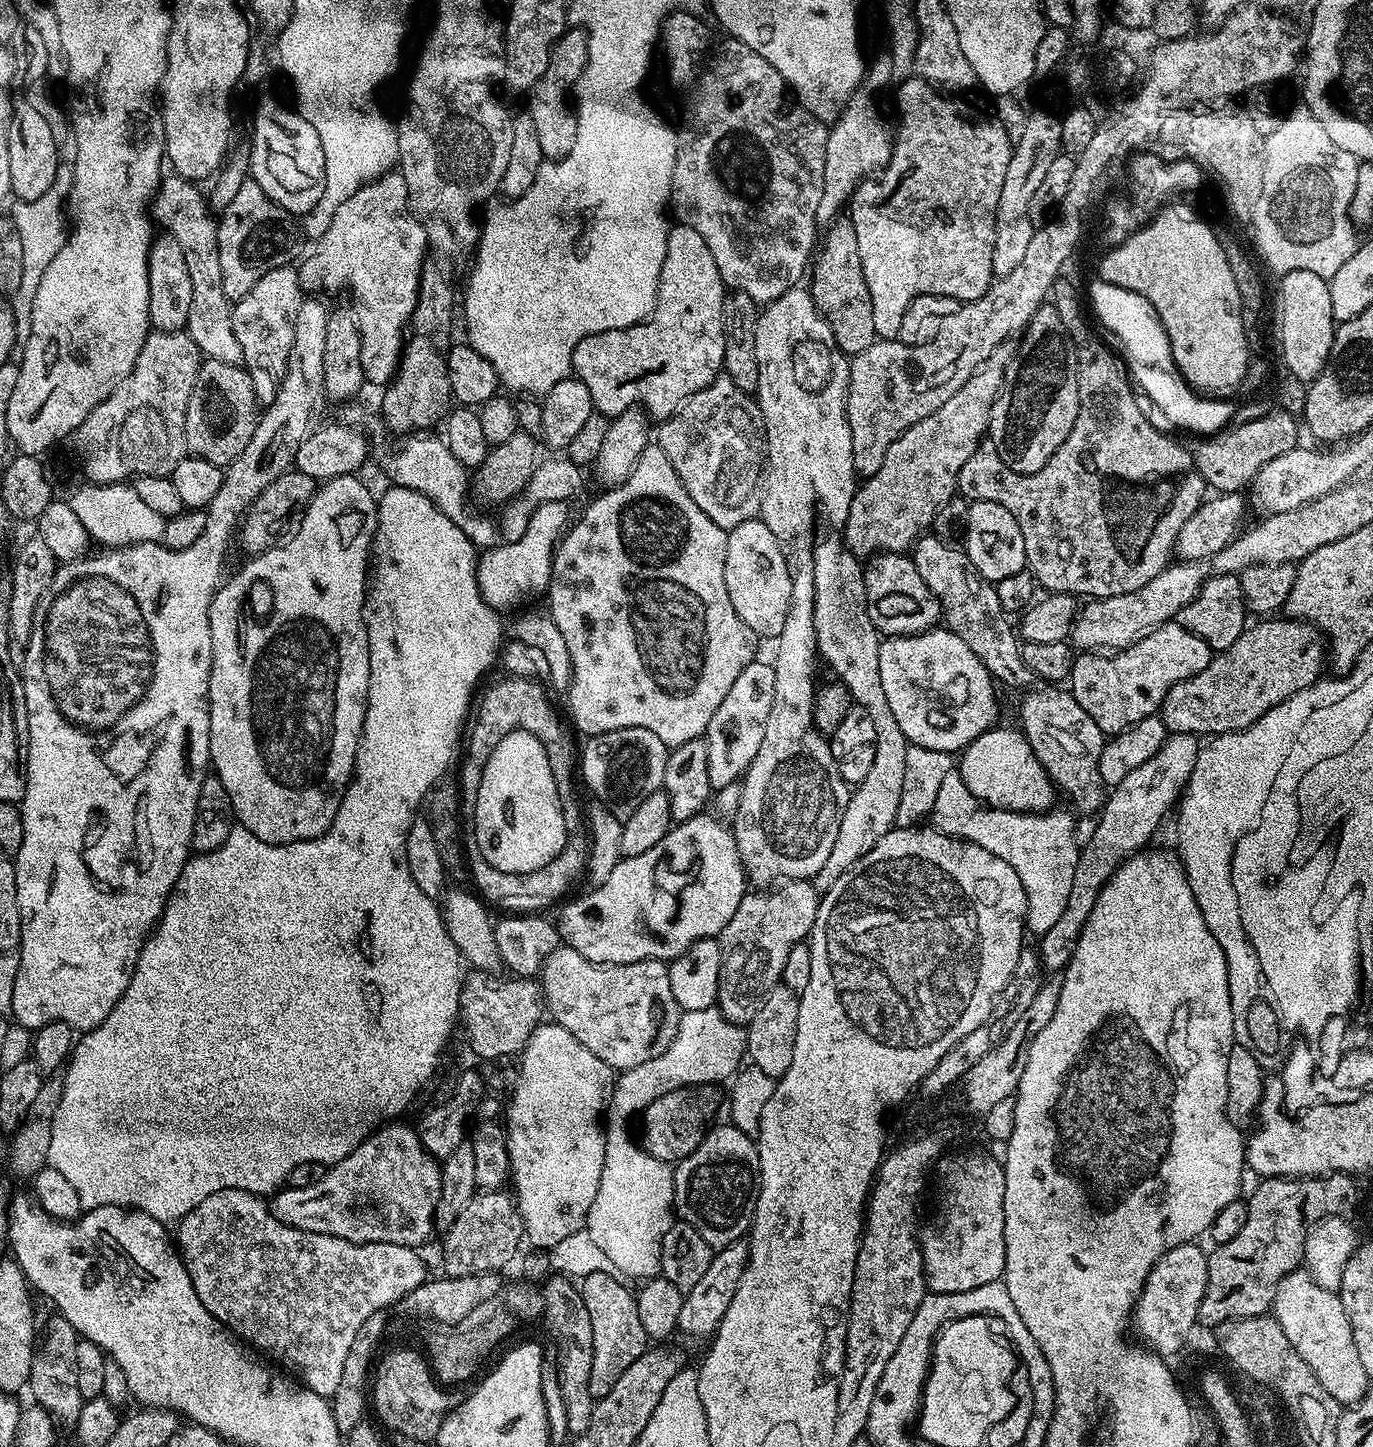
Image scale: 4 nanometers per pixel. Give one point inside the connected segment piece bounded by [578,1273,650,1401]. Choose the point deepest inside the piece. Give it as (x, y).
(618, 1339)

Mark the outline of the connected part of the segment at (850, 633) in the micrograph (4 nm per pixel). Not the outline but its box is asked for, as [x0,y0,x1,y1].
[812,535,908,894]

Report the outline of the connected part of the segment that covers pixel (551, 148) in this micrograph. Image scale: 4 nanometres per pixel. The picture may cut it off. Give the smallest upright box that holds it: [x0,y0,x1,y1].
[526,31,588,160]

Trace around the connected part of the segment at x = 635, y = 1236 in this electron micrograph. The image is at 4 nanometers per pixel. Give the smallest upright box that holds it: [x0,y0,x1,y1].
[586,1006,746,1278]

